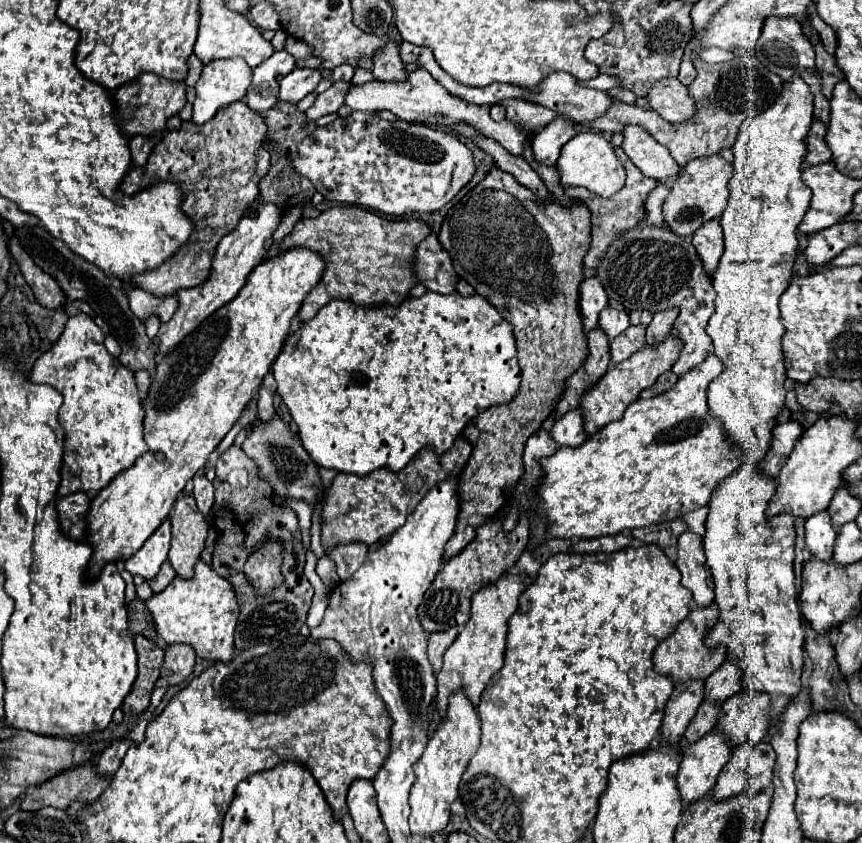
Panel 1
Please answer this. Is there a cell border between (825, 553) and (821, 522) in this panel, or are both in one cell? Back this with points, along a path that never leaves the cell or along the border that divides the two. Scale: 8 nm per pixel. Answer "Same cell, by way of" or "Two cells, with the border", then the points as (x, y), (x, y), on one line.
Same cell, by way of (816, 539)

